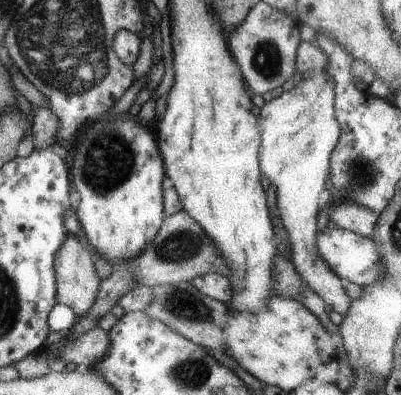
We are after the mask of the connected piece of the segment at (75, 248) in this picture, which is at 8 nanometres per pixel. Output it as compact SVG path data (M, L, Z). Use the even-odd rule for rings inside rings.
M70 230L63 240L63 245L59 247L54 259L54 272L56 275L57 301L68 305L78 317L81 317L91 309L100 288L100 279L95 272L93 253L89 251L87 244L82 242L84 239L75 234L77 234L76 231Z

